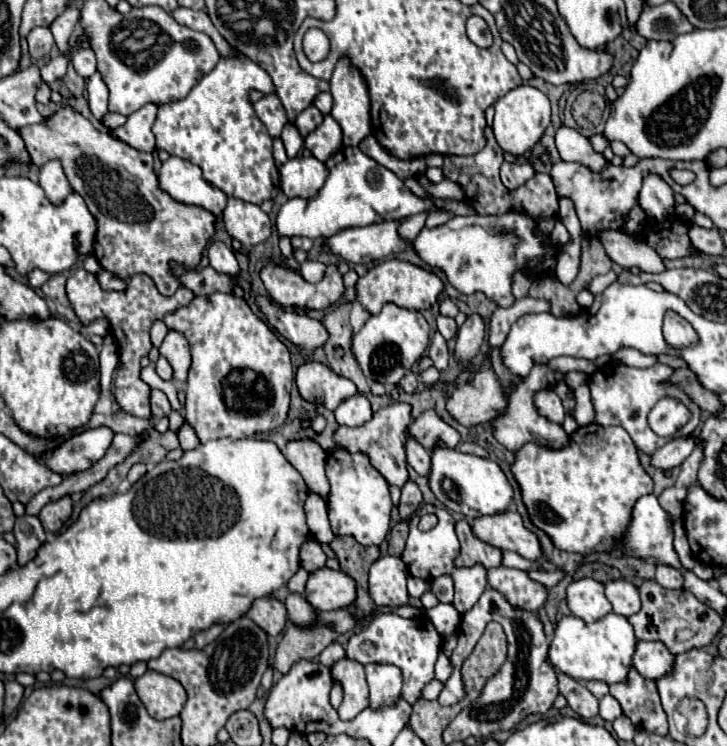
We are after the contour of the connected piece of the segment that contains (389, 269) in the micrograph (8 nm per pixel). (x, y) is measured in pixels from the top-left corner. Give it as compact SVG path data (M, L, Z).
M391 258L391 260L377 264L363 278L359 278L355 288L357 288L359 302L371 314L379 314L387 302L393 302L393 304L407 308L407 310L427 310L437 302L439 294L443 292L443 282L433 272L427 272L415 264L409 264L409 262L403 262L397 258Z

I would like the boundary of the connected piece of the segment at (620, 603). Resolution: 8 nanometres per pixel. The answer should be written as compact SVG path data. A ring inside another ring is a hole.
M625 578L611 580L611 584L605 584L605 596L611 602L615 614L631 616L631 614L639 612L639 608L641 608L639 590L631 580L625 580Z

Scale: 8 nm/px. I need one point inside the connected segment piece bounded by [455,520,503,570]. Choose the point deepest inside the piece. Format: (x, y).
(473, 551)

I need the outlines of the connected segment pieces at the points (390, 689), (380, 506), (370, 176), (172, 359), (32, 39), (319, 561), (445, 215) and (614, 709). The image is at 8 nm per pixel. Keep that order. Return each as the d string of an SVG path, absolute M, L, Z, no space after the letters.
M367 664L365 666L367 684L371 690L371 708L383 708L395 704L401 696L401 672L397 666Z
M335 450L327 458L327 480L331 492L327 496L327 512L331 520L331 530L335 536L353 536L359 544L371 546L381 544L389 532L391 508L389 484L385 478L369 464L367 456L357 452L349 454L345 450Z
M341 148L327 162L329 176L313 200L291 198L277 214L279 236L307 236L311 240L331 238L335 232L355 226L369 226L383 220L403 220L423 210L435 210L431 200L417 198L389 168L371 160L359 148Z
M169 330L163 344L159 346L159 352L169 360L169 364L173 366L173 378L177 382L185 382L187 378L187 370L191 366L191 354L189 354L189 344L185 340L185 336L181 332Z
M45 26L33 28L29 32L29 36L27 36L27 42L29 42L29 54L31 54L31 58L37 58L37 60L45 58L51 52L53 44L55 44L51 30L45 28Z
M309 538L309 540L305 540L301 544L301 554L299 556L301 556L301 568L305 568L307 572L313 572L313 570L323 568L325 566L325 560L327 560L327 556L321 550L319 542L315 542L313 538Z
M434 211L429 214L425 222L425 227L434 228L446 223L451 218L451 214L447 211Z
M610 694L599 700L599 716L607 722L613 722L616 718L623 714L619 702Z

